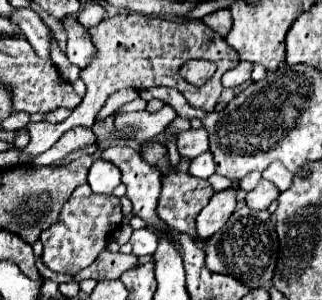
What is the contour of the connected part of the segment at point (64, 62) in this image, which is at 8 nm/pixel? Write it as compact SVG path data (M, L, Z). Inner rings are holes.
M54 44L54 50L52 50L52 60L54 60L56 68L60 70L60 76L62 76L66 82L74 84L76 80L80 80L80 68L78 68L78 66L74 66L74 64L66 58L66 54L64 54L64 52L60 52L58 44Z

